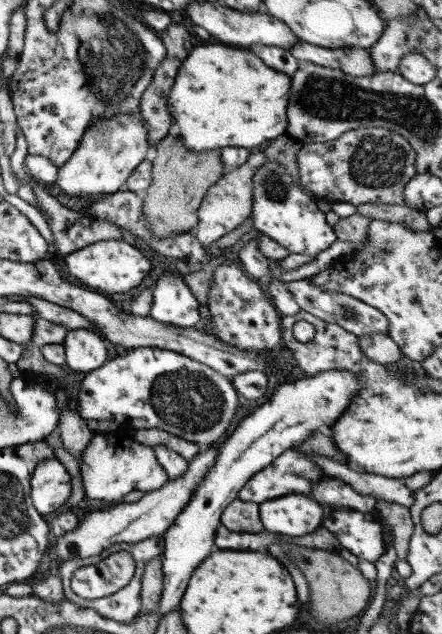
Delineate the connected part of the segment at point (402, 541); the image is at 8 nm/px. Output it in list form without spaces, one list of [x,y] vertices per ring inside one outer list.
[[[379,498],[375,499],[374,511],[391,529],[397,559],[405,559],[409,550],[409,538],[414,529],[409,508]]]

